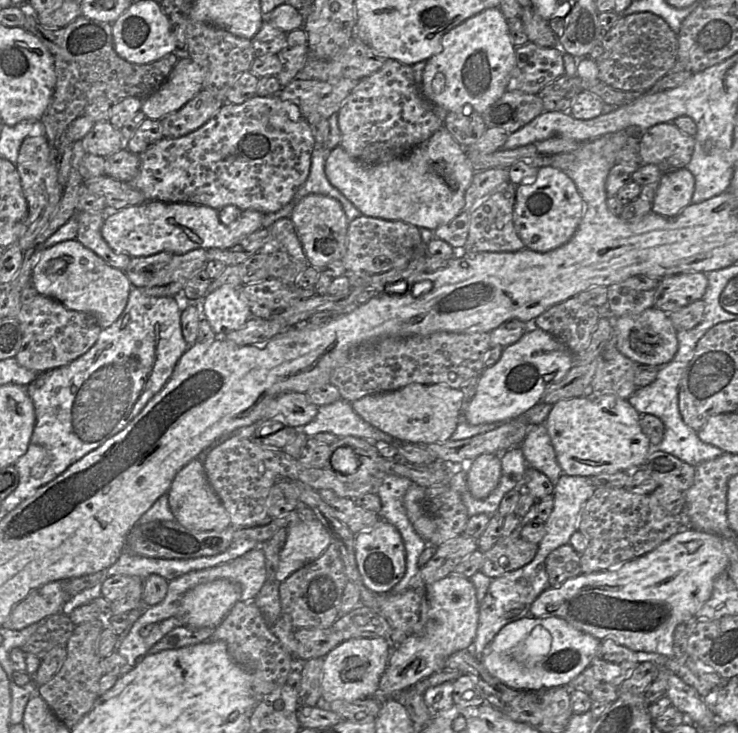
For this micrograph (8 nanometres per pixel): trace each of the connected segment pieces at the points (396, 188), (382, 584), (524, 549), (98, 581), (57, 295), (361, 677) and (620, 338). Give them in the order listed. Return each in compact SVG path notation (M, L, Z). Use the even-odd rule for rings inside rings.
M445 126L433 133L427 140L414 146L407 153L379 163L366 163L349 155L340 145L329 151L325 162L325 174L355 207L366 216L401 220L430 230L450 222L463 209L465 191L475 174L471 162L462 147Z
M383 519L371 529L355 535L355 559L362 582L374 593L391 592L406 570L402 537L395 526Z
M500 537L488 551L483 552L480 572L490 578L519 569L533 560L538 545L524 539L505 539Z
M105 569L94 574L65 580L63 587L68 600L63 604L61 612L69 616L75 608L91 603L95 598L102 596L102 582L106 578Z
M76 239L45 249L33 269L31 281L38 294L62 303L69 310L93 315L102 329L121 316L132 289L124 271L111 267Z
M353 638L341 642L323 660L322 695L327 702L354 701L376 696L389 661L389 643L383 638Z
M656 307L638 315L613 318L613 324L618 351L637 364L661 366L670 362L677 352L677 330L668 314Z

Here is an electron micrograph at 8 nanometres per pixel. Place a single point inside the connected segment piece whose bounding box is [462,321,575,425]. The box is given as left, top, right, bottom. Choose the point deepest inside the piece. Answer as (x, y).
(517, 382)

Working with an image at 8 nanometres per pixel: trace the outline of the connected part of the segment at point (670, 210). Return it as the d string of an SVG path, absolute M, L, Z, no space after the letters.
M687 168L665 172L660 188L652 203L652 212L664 217L674 217L691 204L695 179Z

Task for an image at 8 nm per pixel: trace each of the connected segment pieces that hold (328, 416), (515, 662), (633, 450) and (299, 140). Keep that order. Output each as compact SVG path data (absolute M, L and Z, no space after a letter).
M343 399L318 407L315 418L303 426L301 432L308 437L321 432L332 433L338 437L357 436L373 442L383 440L392 445L401 441L363 420L351 404Z
M526 616L505 625L476 658L508 687L519 691L544 691L567 686L590 666L600 642L558 618Z
M616 395L575 397L553 404L544 425L562 473L592 477L600 473L638 469L653 450L640 427L640 416L628 400Z
M255 95L242 104L225 102L213 118L211 118L199 129L187 135L178 138L162 137L159 141L151 145L148 149L139 155L139 172L137 176L128 184L142 192L147 201L158 200L163 202L191 203L209 206L218 211L227 205L234 205L237 206L240 210L256 210L264 214L274 213L288 204L292 200L296 191L307 180L310 173L312 153L315 146L316 141L310 124L296 104L281 99L279 95Z

